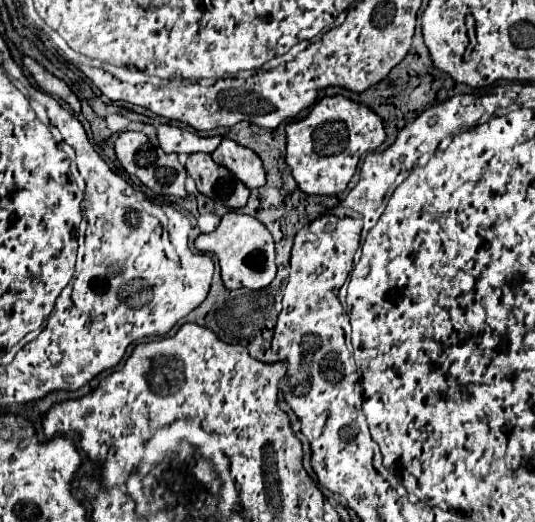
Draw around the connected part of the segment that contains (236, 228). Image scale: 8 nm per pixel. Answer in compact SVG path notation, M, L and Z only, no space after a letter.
M239 211L225 213L215 231L205 233L205 235L201 233L195 239L195 249L201 253L213 253L219 259L221 279L227 289L239 289L239 287L263 289L273 281L277 273L271 233L257 219Z

